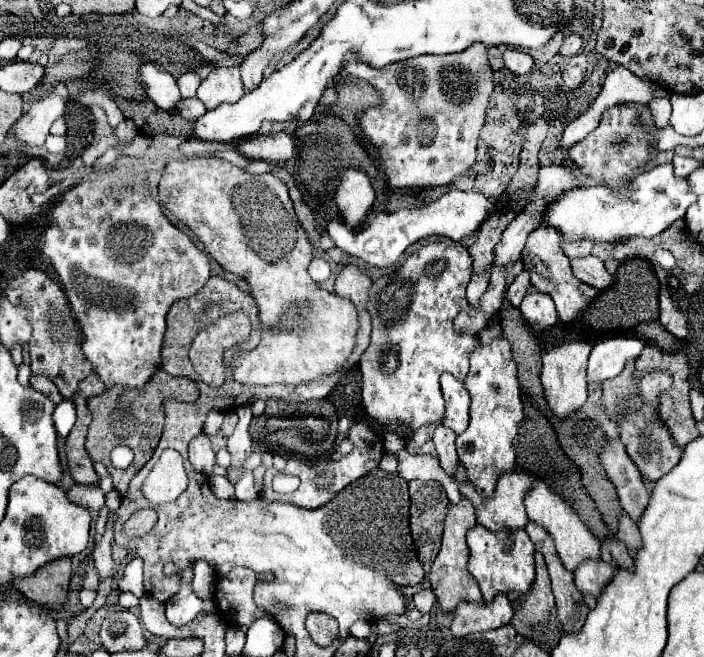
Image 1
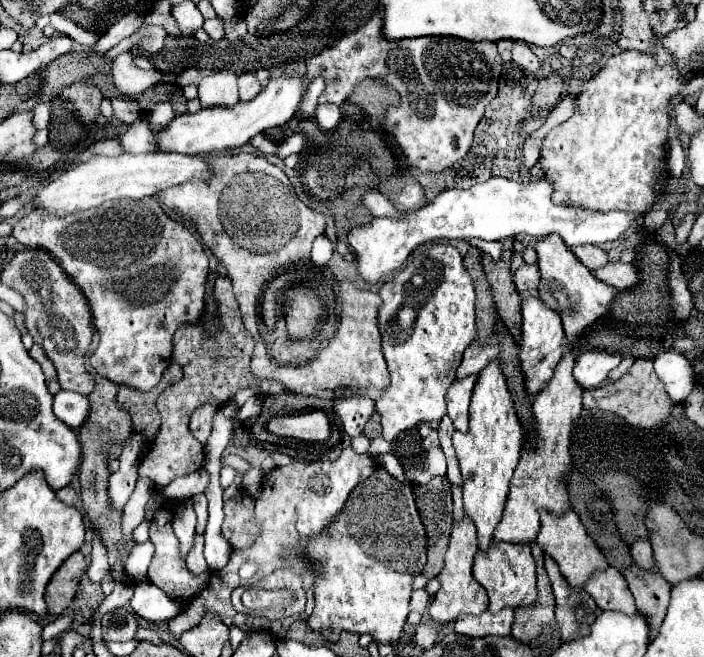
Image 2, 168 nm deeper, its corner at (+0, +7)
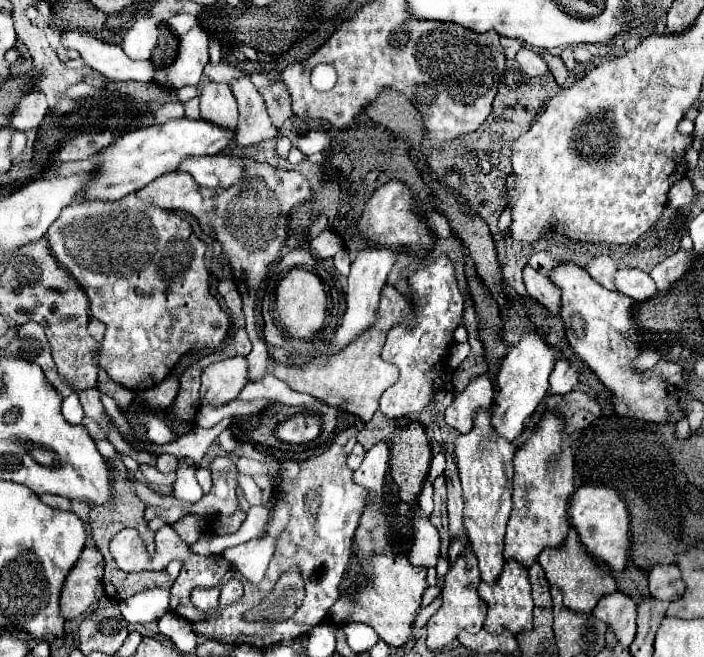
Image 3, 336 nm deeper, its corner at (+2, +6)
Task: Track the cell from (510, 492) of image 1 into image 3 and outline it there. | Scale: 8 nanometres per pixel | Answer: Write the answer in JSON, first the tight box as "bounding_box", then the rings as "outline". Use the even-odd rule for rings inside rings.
{"bounding_box":[504,411,574,569],"outline":[[[550,411],[538,423],[530,441],[514,455],[514,509],[506,529],[504,557],[514,559],[526,569],[538,563],[544,549],[558,549],[570,529],[568,499],[574,493],[574,455],[568,447],[568,437],[562,435],[562,417]]]}

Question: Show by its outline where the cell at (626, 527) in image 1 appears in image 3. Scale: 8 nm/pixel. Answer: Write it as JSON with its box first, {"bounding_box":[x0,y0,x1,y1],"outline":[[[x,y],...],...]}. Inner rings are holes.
{"bounding_box":[648,565,686,601],"outline":[[[656,565],[648,573],[648,579],[650,579],[650,593],[662,601],[676,601],[686,591],[682,573],[676,565],[668,565],[668,567]]]}

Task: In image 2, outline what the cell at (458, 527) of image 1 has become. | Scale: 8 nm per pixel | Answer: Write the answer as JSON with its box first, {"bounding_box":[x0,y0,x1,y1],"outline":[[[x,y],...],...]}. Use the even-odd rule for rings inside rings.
{"bounding_box":[428,516,488,624],"outline":[[[464,516],[460,522],[454,522],[454,526],[452,526],[450,544],[448,544],[448,550],[446,550],[446,556],[444,556],[444,568],[436,576],[440,580],[440,590],[434,596],[434,602],[430,604],[428,616],[432,620],[436,620],[440,624],[446,624],[446,622],[456,620],[456,616],[462,614],[462,612],[478,616],[480,612],[484,612],[488,608],[486,590],[472,576],[472,564],[474,564],[476,550],[478,550],[476,526],[472,524],[472,520],[468,516]]]}

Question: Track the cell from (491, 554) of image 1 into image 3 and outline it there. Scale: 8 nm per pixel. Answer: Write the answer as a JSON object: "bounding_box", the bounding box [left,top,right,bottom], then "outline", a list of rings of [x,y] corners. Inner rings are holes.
{"bounding_box":[478,561,534,635],"outline":[[[506,561],[504,571],[500,575],[500,581],[496,581],[494,585],[486,585],[482,581],[480,587],[478,587],[478,595],[488,605],[488,617],[486,617],[486,623],[484,623],[486,631],[502,633],[506,629],[506,631],[516,635],[520,631],[532,629],[534,602],[532,595],[530,595],[528,571],[522,569],[522,565],[518,565],[516,561]]]}

